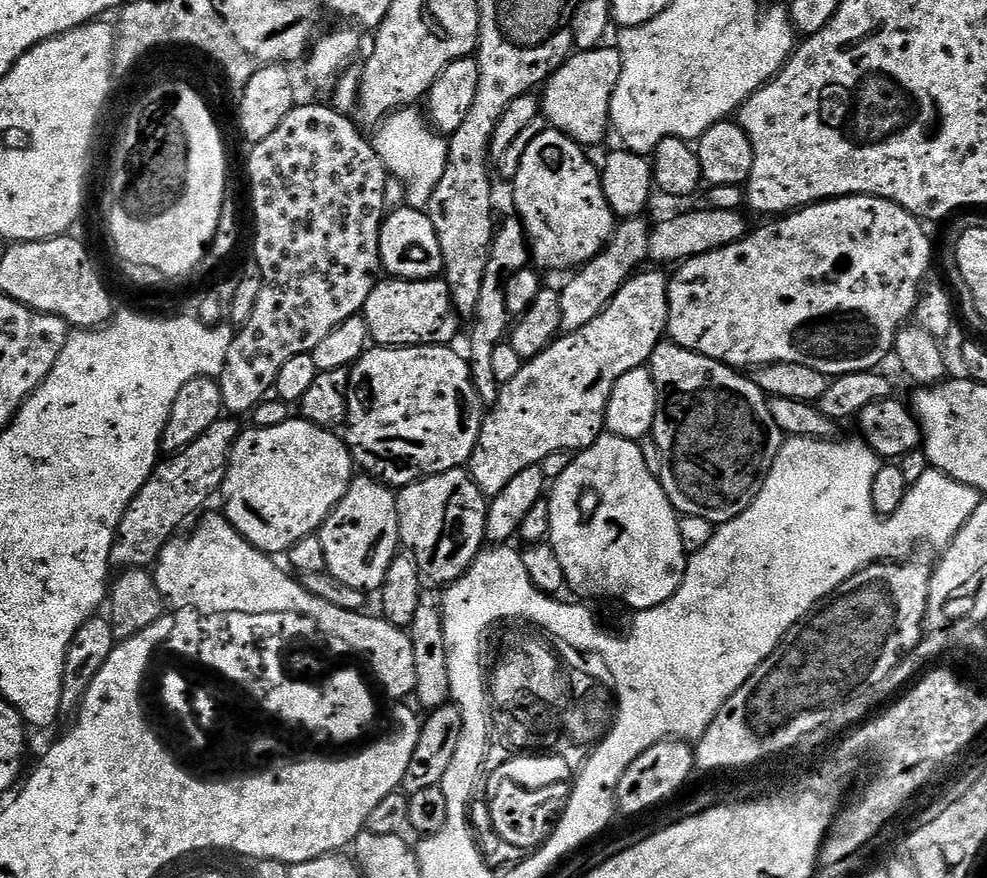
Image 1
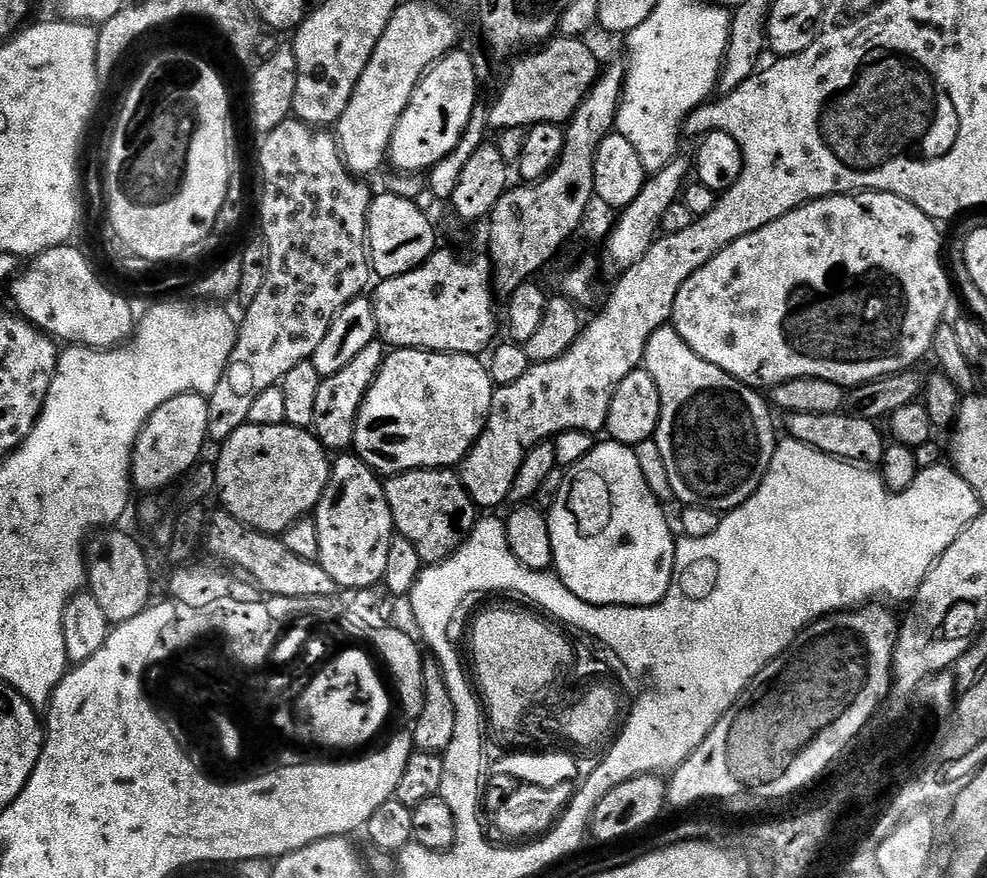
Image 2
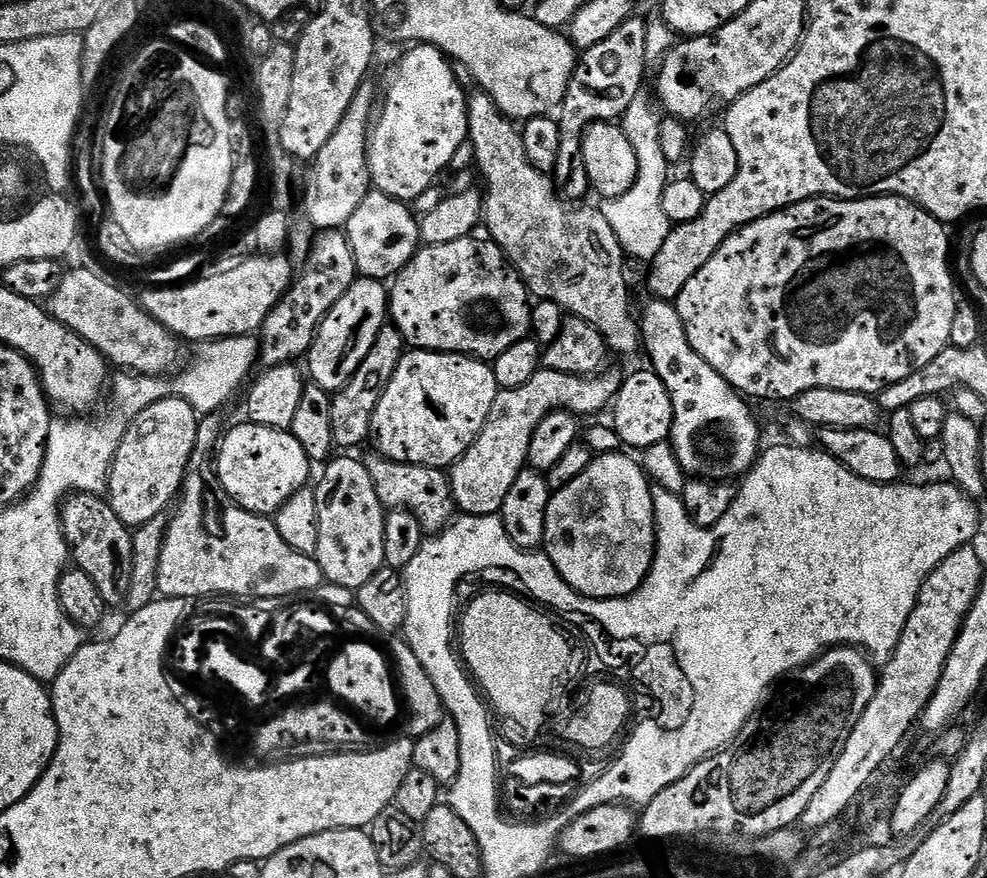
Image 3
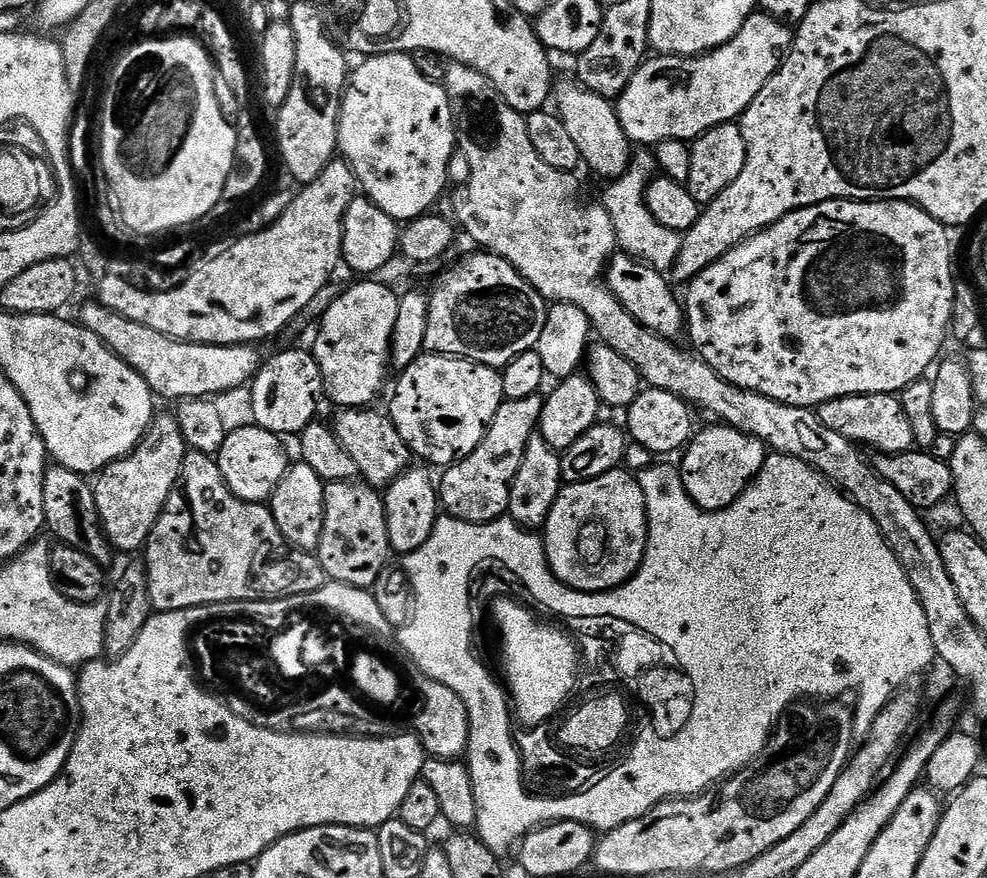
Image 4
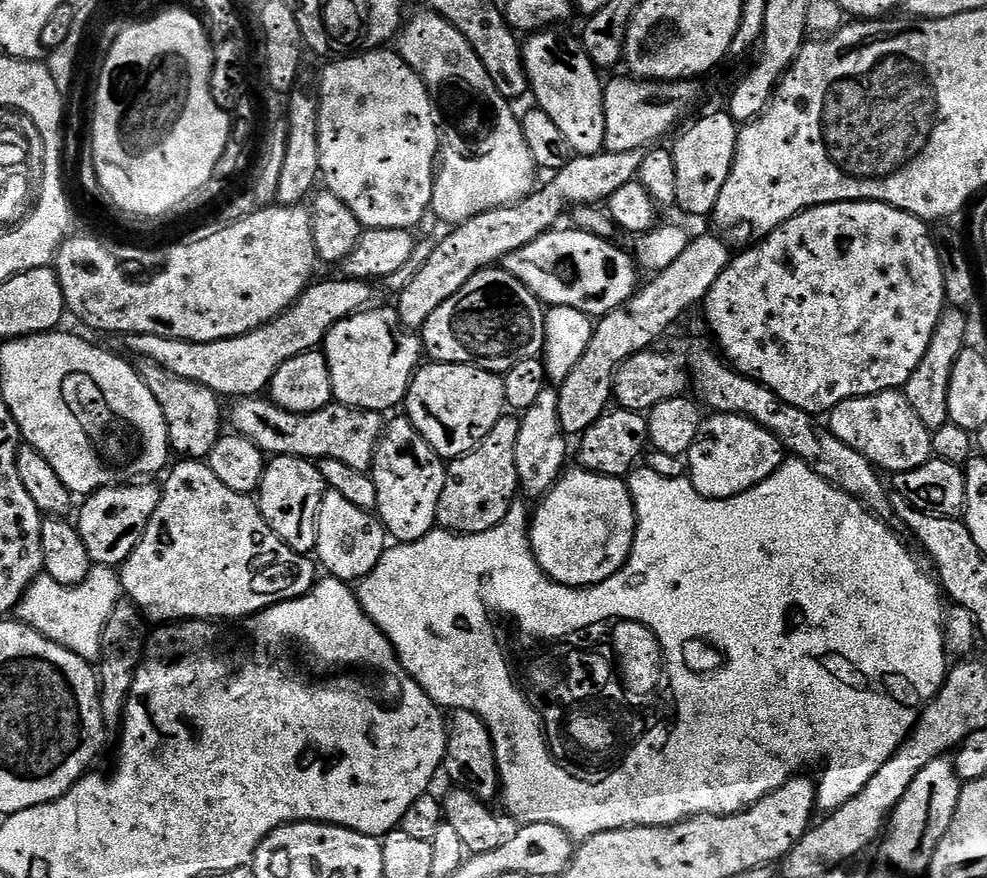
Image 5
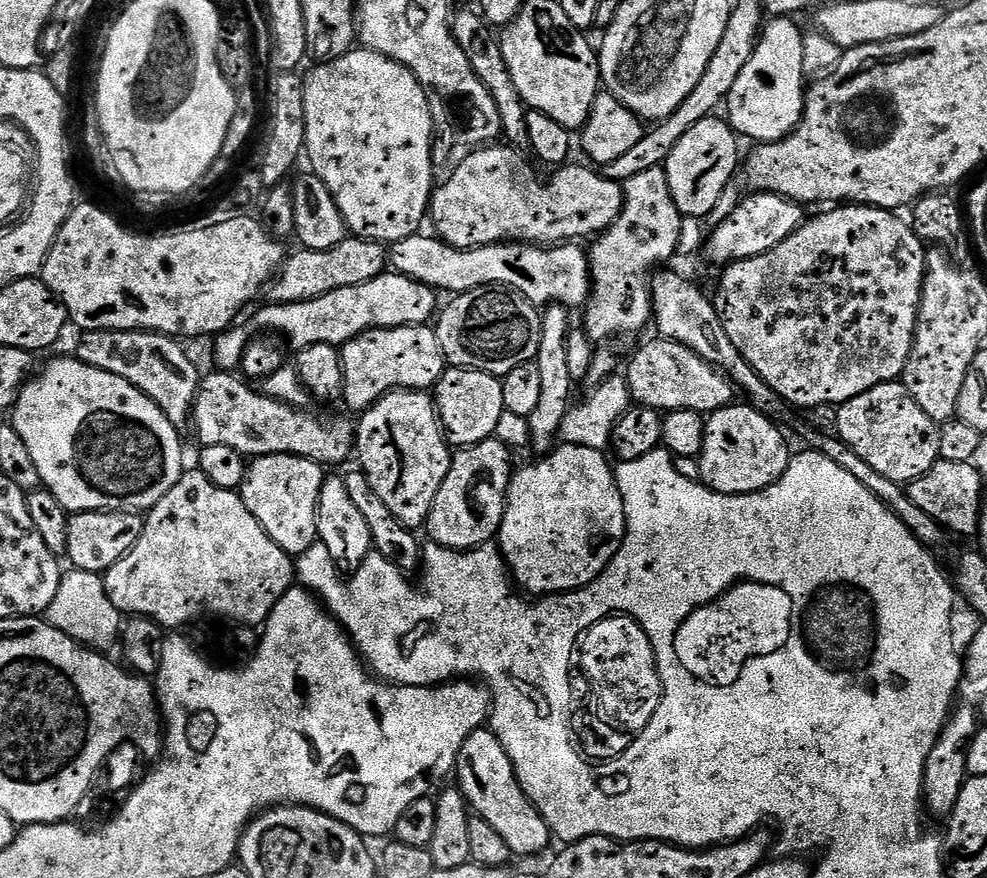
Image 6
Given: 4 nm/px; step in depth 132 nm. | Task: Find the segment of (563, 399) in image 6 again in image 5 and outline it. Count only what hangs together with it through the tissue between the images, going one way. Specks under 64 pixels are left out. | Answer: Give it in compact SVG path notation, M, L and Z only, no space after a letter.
M549 386L519 417L518 442L514 445L514 458L518 470L518 488L525 497L543 498L557 480L564 475L568 460L569 437L558 418L558 391Z

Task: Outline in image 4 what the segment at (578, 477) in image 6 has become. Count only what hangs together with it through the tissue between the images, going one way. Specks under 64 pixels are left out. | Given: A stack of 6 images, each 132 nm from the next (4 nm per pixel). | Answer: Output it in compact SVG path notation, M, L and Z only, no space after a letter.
M617 470L610 474L602 474L602 478L594 478L590 482L581 484L570 484L561 488L558 498L554 502L554 510L550 510L550 518L543 526L542 539L544 549L548 555L548 567L563 584L568 584L572 588L577 588L579 592L608 592L611 588L616 588L619 584L625 584L644 561L644 551L648 545L648 503L642 494L642 486L639 479L631 471Z

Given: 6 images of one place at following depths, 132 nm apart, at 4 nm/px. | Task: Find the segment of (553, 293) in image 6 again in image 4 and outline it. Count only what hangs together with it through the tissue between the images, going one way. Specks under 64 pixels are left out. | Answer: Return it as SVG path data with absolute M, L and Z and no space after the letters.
M617 254L612 257L606 269L606 283L618 302L622 302L622 306L626 306L626 310L630 310L630 314L642 326L667 340L676 342L681 339L679 336L682 336L686 328L686 312L681 301L680 304L676 301L671 288L673 285L665 273L651 268L635 256Z

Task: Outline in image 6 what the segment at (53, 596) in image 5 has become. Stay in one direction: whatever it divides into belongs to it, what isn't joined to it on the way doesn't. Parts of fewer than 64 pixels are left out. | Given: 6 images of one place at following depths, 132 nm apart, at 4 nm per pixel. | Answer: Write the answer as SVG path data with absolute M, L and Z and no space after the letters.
M65 571L58 594L54 594L54 602L50 602L48 607L46 619L50 626L62 630L62 634L77 644L93 650L108 650L104 648L121 639L122 613L114 606L114 602L110 602L103 575L98 572Z

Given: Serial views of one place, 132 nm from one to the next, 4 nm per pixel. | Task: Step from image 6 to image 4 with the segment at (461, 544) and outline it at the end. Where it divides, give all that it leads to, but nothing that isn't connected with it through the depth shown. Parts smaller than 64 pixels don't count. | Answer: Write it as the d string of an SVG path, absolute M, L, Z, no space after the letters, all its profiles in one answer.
M540 394L505 400L500 405L498 414L494 414L494 422L490 422L479 446L466 458L447 465L443 469L444 477L439 477L438 500L447 515L469 525L488 524L507 513L512 479L514 474L518 474L518 466L522 466L530 438L537 435L543 408L544 396Z

